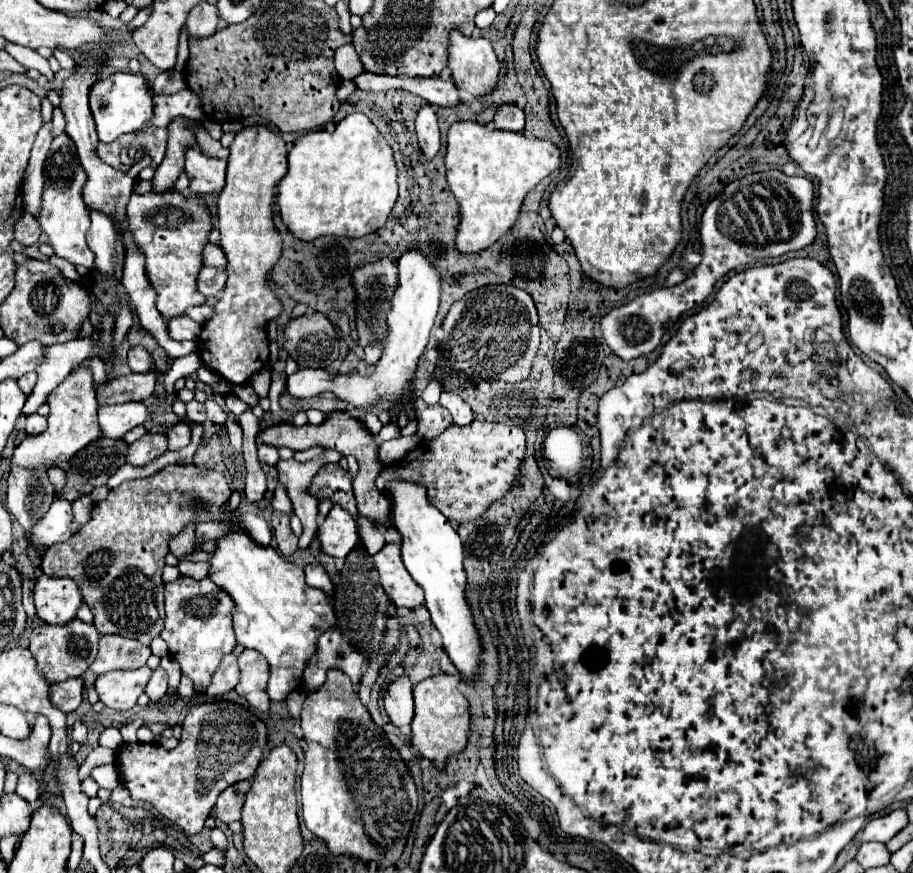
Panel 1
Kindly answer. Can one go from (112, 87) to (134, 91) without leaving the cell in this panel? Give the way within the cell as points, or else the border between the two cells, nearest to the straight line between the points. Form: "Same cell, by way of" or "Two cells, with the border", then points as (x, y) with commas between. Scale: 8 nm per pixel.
Same cell, by way of (123, 88)

